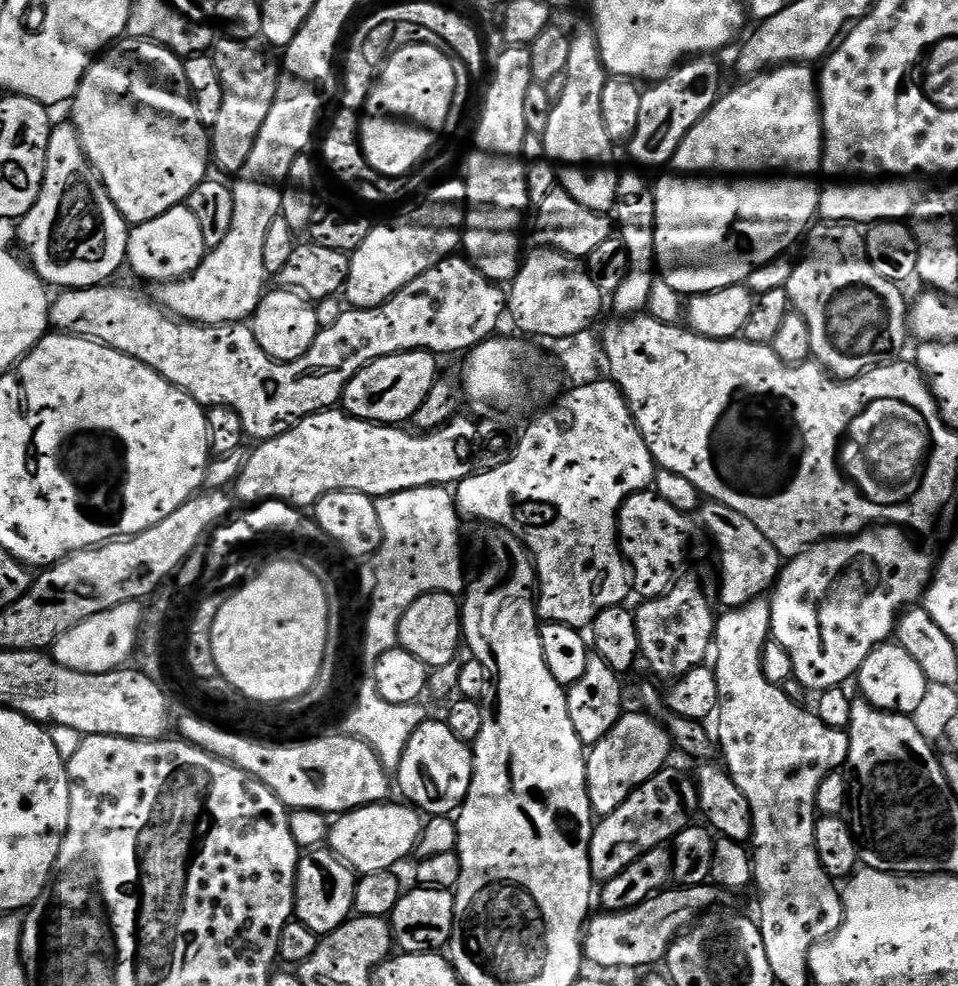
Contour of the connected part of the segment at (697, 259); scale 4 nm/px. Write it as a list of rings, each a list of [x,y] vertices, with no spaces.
[[[785,64],[779,68],[762,72],[758,76],[745,79],[740,82],[740,85],[733,92],[727,92],[725,91],[712,105],[711,110],[692,127],[690,134],[686,134],[682,146],[678,146],[678,150],[674,154],[671,167],[673,169],[677,168],[680,172],[741,172],[744,177],[737,184],[707,184],[704,180],[691,180],[688,176],[664,176],[657,184],[656,181],[654,184],[656,193],[656,233],[654,234],[654,242],[656,243],[658,272],[662,279],[684,298],[697,296],[703,292],[722,290],[735,284],[744,284],[748,279],[748,275],[755,268],[771,260],[783,257],[787,253],[784,251],[800,235],[801,239],[809,231],[810,225],[817,219],[820,207],[821,185],[818,183],[817,176],[821,171],[824,158],[824,127],[820,121],[817,73],[811,67],[803,64]]]

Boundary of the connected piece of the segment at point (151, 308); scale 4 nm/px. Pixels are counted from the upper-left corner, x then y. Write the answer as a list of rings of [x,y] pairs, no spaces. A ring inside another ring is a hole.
[[[451,256],[444,259],[442,262],[435,264],[430,270],[426,270],[426,274],[422,274],[418,278],[414,278],[414,282],[407,284],[405,288],[397,295],[387,300],[385,304],[380,304],[376,308],[353,308],[349,307],[338,318],[338,322],[334,322],[334,326],[329,328],[321,328],[316,336],[314,346],[310,346],[310,350],[302,358],[297,360],[289,360],[281,362],[272,360],[264,353],[262,346],[258,346],[258,342],[254,338],[251,327],[247,323],[241,322],[238,324],[193,324],[187,320],[173,318],[165,313],[164,309],[159,304],[151,299],[139,300],[134,293],[128,288],[112,288],[113,286],[101,286],[99,288],[73,288],[64,290],[59,293],[60,296],[51,301],[50,304],[50,324],[57,332],[67,332],[73,336],[84,336],[88,340],[96,340],[99,344],[110,346],[114,350],[118,350],[122,354],[126,354],[130,358],[134,358],[138,362],[142,362],[146,366],[150,366],[162,378],[166,378],[174,386],[178,386],[186,394],[190,394],[190,398],[194,398],[199,404],[205,406],[230,406],[230,410],[234,410],[240,418],[244,426],[245,437],[251,438],[253,441],[263,442],[272,440],[275,436],[280,436],[284,432],[289,432],[290,429],[297,424],[302,418],[306,418],[315,412],[327,412],[335,409],[341,403],[344,395],[344,388],[350,382],[350,378],[354,378],[354,374],[358,374],[358,370],[362,370],[370,362],[374,362],[378,358],[386,358],[390,354],[398,354],[399,352],[418,352],[427,350],[435,355],[459,354],[471,351],[478,344],[486,339],[491,339],[497,328],[501,318],[505,317],[507,311],[507,293],[497,284],[485,278],[480,271],[471,264],[471,261],[465,257]]]

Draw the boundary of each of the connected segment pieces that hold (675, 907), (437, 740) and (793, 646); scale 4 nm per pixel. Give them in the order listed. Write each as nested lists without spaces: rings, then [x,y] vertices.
[[[711,882],[669,886],[625,912],[593,915],[584,929],[584,955],[587,963],[597,964],[600,968],[644,968],[659,960],[661,963],[676,937],[697,918],[715,909],[719,905],[716,903],[720,896],[722,897],[721,889]]]
[[[429,718],[414,730],[402,762],[394,770],[394,780],[405,801],[429,817],[451,817],[463,804],[472,781],[472,749],[443,719]]]
[[[873,526],[863,532],[857,532],[855,536],[846,536],[843,538],[833,538],[823,540],[821,544],[811,544],[804,552],[791,557],[781,567],[779,576],[775,581],[774,587],[770,592],[770,626],[772,627],[771,639],[778,642],[778,646],[783,646],[786,654],[790,654],[790,662],[792,663],[792,675],[795,683],[800,683],[808,692],[819,694],[830,690],[831,688],[839,688],[847,685],[847,680],[857,675],[862,666],[862,662],[866,662],[866,658],[870,658],[870,654],[880,644],[889,643],[893,639],[896,622],[900,619],[902,613],[923,601],[924,593],[927,592],[929,584],[932,582],[934,575],[934,560],[931,560],[914,541],[905,529],[895,526]]]

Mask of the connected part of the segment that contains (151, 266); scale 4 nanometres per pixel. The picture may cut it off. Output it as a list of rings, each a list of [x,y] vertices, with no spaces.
[[[187,206],[166,210],[166,214],[158,214],[158,218],[150,222],[135,225],[128,234],[127,267],[132,267],[142,279],[152,280],[153,285],[186,279],[194,270],[198,270],[205,255],[198,218],[190,214]]]

